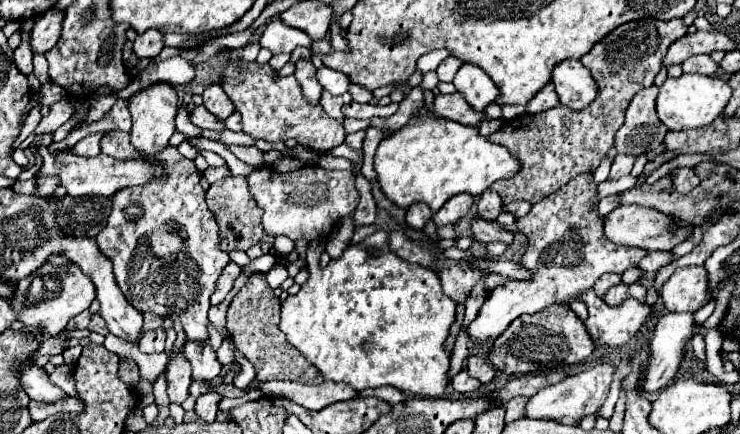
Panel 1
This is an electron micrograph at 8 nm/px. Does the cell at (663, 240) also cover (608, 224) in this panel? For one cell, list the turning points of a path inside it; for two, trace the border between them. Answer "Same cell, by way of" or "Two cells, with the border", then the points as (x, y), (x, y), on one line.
Same cell, by way of (637, 240)

